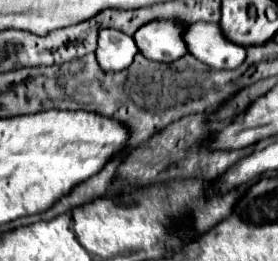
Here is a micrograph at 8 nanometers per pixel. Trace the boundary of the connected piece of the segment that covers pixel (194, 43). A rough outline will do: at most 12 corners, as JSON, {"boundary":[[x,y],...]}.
{"boundary":[[214,23],[190,25],[188,51],[212,69],[236,69],[246,49]]}

